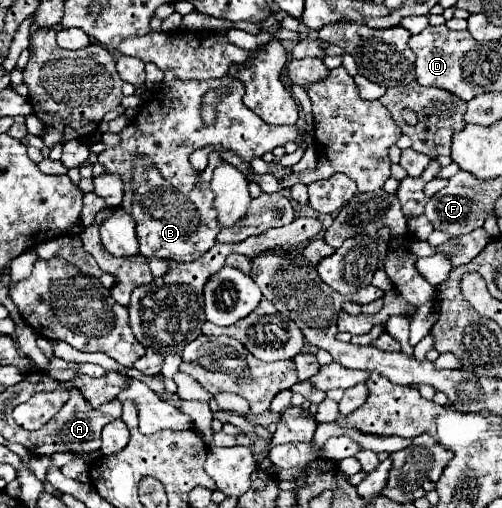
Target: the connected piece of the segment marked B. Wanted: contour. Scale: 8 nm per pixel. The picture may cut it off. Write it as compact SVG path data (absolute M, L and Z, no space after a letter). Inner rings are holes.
M166 71L162 87L150 95L140 107L138 117L120 133L120 145L98 155L106 173L116 173L124 181L122 209L136 219L138 245L144 257L190 263L200 259L216 243L220 223L208 187L212 171L222 157L210 153L206 171L198 175L188 161L192 151L206 145L220 145L232 149L250 163L254 157L262 157L266 151L272 151L286 141L296 141L296 127L270 127L268 123L262 123L254 111L242 107L242 95L242 83L230 75L220 81L178 81ZM210 89L224 89L224 105L218 107L216 123L204 125L200 107L202 95Z

